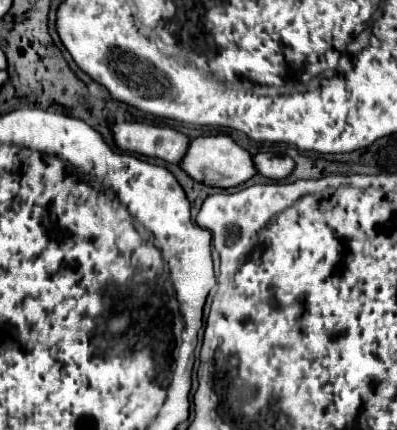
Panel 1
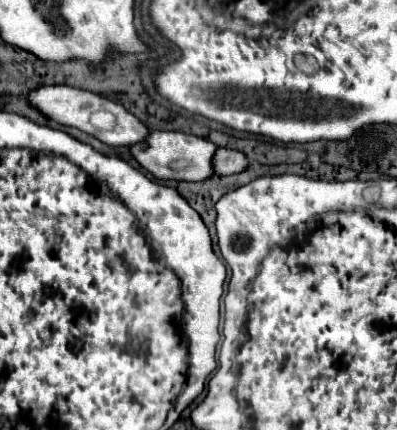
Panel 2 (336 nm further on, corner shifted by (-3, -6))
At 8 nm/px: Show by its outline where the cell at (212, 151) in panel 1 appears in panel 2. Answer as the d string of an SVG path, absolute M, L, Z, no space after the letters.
M160 130L150 132L144 142L130 146L130 152L136 158L136 162L144 170L154 174L156 178L160 178L160 180L190 180L190 182L210 176L210 154L214 154L214 150L216 150L216 144L212 144L204 138L184 134L184 132L160 132Z

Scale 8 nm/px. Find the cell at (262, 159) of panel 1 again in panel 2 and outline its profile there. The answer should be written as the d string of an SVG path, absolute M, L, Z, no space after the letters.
M216 148L214 156L212 156L212 170L214 170L214 174L218 174L218 176L236 174L238 170L242 170L242 166L246 166L246 156L240 150Z

